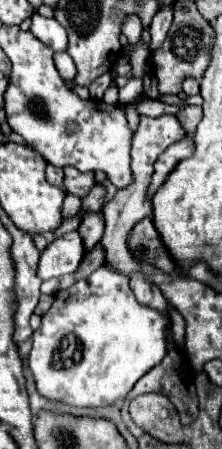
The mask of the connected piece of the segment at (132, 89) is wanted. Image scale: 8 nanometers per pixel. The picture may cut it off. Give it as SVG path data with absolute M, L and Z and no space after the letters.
M130 77L128 83L119 89L119 104L131 103L143 93L143 79Z

